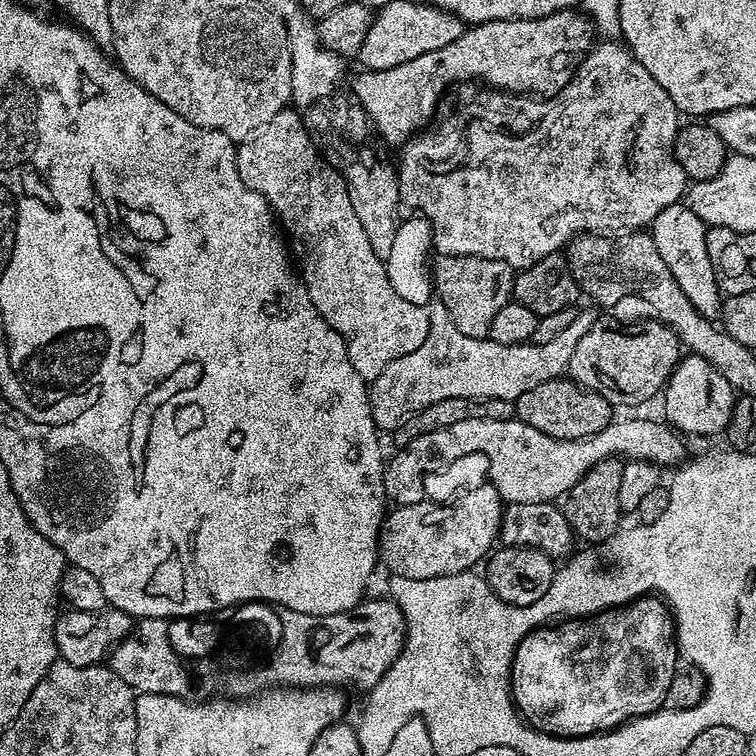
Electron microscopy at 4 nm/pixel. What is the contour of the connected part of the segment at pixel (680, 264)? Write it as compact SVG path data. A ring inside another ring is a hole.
M684 202L666 206L666 210L662 210L662 214L658 214L658 218L654 218L650 225L650 235L654 246L658 246L658 254L662 254L662 262L666 262L670 274L674 274L674 282L678 282L682 294L686 294L686 298L695 306L700 315L707 318L716 318L720 314L722 293L718 282L714 278L714 266L710 266L710 253L706 251L708 230L709 225L705 224L702 218L698 218L694 214L694 210Z

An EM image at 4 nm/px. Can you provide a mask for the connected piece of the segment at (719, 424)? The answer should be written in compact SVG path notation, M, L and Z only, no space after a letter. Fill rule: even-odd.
M684 354L676 363L676 369L670 374L662 392L663 419L685 437L716 436L719 432L721 435L728 431L737 399L738 393L732 389L730 382L726 382L726 378L722 378L722 374L718 374L718 370L713 364L706 362L706 358Z

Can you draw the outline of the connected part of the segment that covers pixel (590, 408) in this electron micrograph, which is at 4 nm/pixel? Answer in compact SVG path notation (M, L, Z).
M557 378L550 382L538 382L538 386L526 390L526 394L514 401L515 419L526 422L550 438L573 440L590 434L598 434L614 419L614 408L602 398L602 394L591 392L570 378Z

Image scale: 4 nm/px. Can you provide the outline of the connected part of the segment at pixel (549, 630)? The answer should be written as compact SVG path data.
M645 594L636 597L635 600L629 600L627 604L606 608L602 612L597 612L595 616L586 616L581 620L572 618L567 622L557 623L555 626L536 628L520 639L516 653L512 656L510 677L512 703L516 705L521 717L527 723L540 732L549 732L551 736L591 736L593 732L607 732L613 728L619 728L621 724L627 724L629 720L634 720L638 716L650 714L654 710L658 710L658 706L662 702L662 698L666 698L666 690L670 690L670 682L674 678L673 627L674 617L667 603L655 594Z

